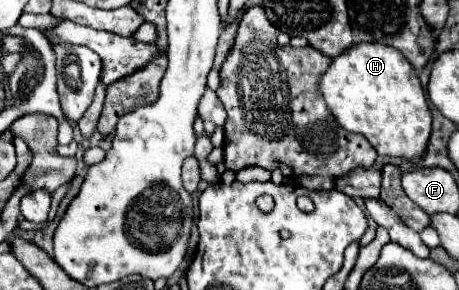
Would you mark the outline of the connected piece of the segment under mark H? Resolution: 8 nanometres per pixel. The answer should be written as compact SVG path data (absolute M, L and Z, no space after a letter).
M359 43L335 57L321 79L321 91L339 125L367 137L379 155L401 157L419 163L431 137L431 111L417 71L389 45Z

